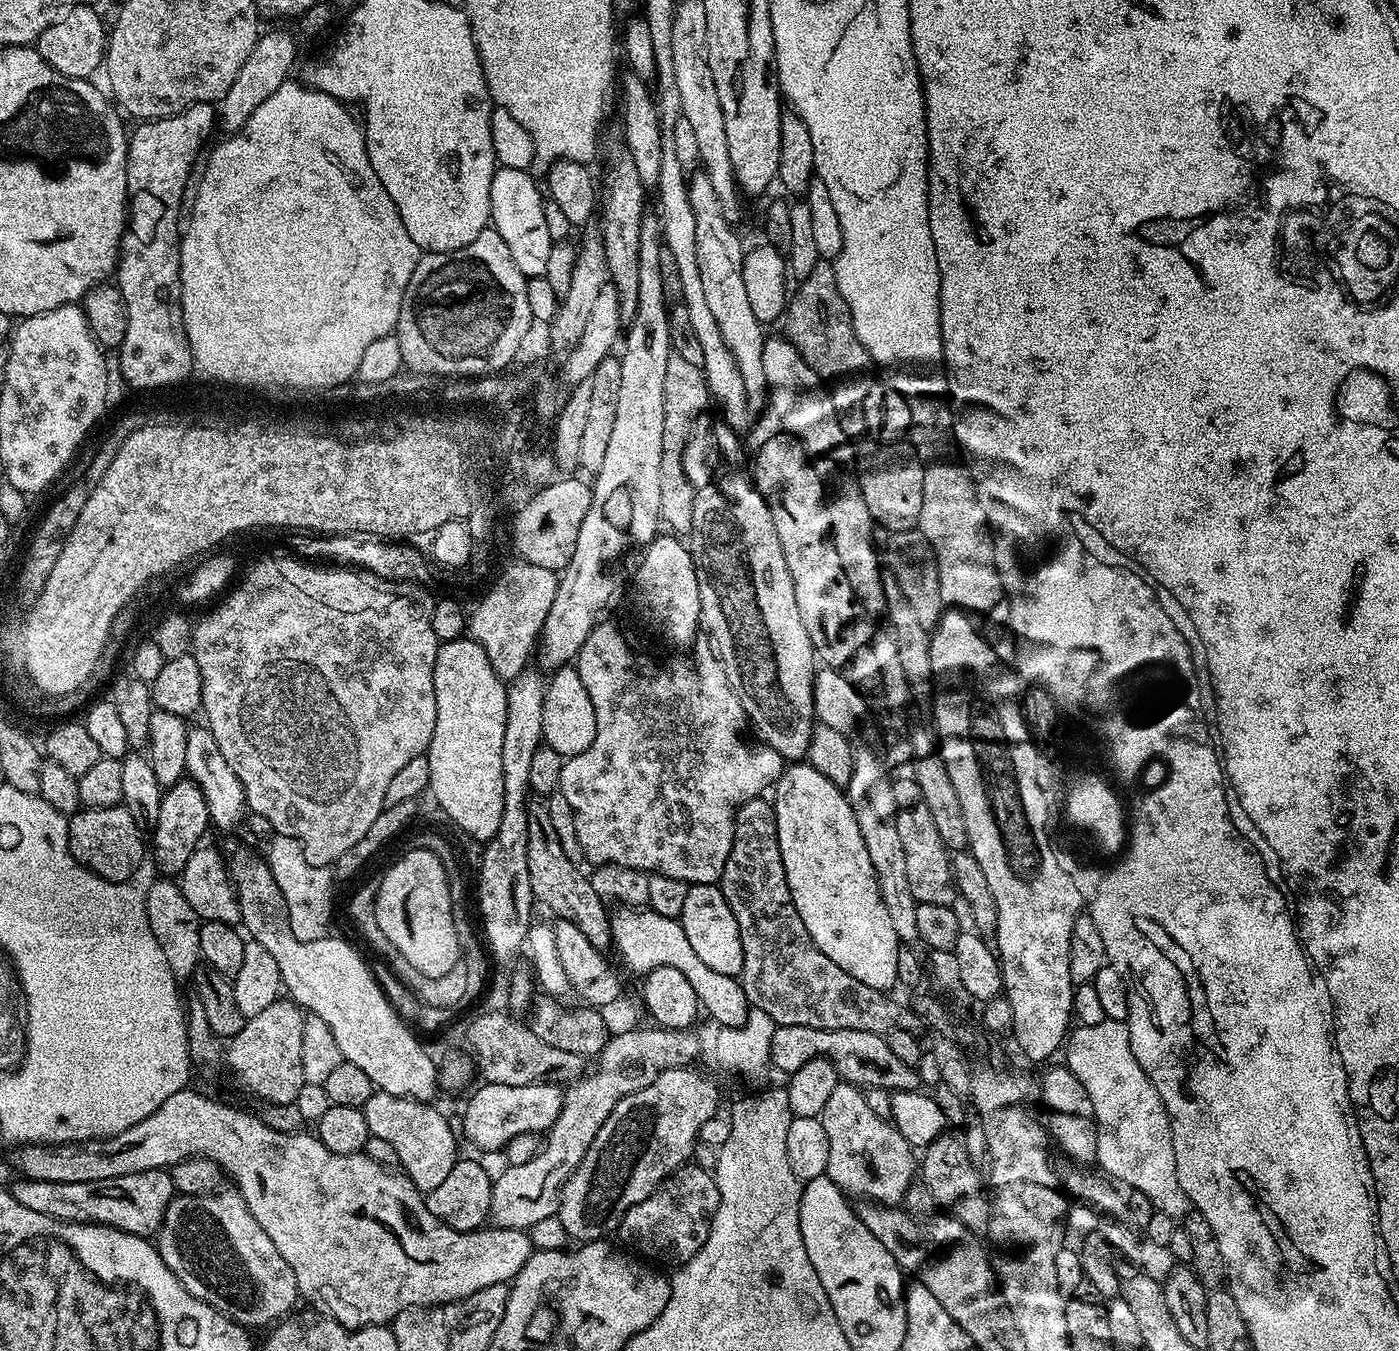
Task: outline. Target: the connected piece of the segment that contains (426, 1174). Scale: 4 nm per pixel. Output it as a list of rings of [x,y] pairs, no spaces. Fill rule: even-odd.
[[[379,1090],[373,1091],[364,1103],[364,1117],[369,1133],[394,1146],[394,1154],[400,1159],[399,1167],[409,1176],[421,1194],[435,1190],[456,1165],[457,1133],[448,1124],[449,1117],[443,1115],[431,1103],[414,1100],[410,1096],[395,1096]]]

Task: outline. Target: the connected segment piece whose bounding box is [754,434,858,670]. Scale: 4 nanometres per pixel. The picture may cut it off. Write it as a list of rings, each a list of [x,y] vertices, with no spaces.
[[[791,434],[779,435],[770,437],[757,450],[754,483],[774,520],[774,530],[778,532],[778,542],[782,544],[782,554],[786,558],[786,566],[794,582],[794,598],[798,602],[798,614],[802,614],[802,626],[806,626],[806,634],[810,634],[812,649],[827,667],[840,670],[852,659],[854,651],[852,619],[855,618],[856,612],[858,613],[858,608],[854,603],[850,582],[846,582],[842,562],[838,562],[838,550],[834,550],[834,542],[830,535],[826,485],[812,468],[800,441]]]

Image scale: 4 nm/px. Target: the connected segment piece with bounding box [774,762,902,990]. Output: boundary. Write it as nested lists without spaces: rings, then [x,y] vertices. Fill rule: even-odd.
[[[796,762],[791,766],[785,767],[783,776],[775,781],[775,788],[776,833],[778,834],[778,846],[782,854],[782,866],[786,870],[786,882],[792,895],[792,901],[802,918],[802,922],[806,926],[806,930],[810,934],[810,938],[823,950],[826,958],[830,958],[830,962],[842,966],[842,970],[846,970],[846,974],[858,978],[858,982],[866,982],[866,986],[871,988],[888,990],[891,984],[895,985],[897,983],[898,954],[902,945],[898,934],[894,930],[894,925],[890,922],[890,914],[886,914],[886,906],[882,906],[882,898],[878,890],[874,866],[870,866],[870,854],[866,854],[866,842],[862,842],[862,830],[858,830],[858,822],[854,818],[852,803],[848,801],[847,795],[845,795],[840,787],[834,782],[830,782],[830,778],[818,774],[818,770],[814,770],[812,765],[807,762]]]

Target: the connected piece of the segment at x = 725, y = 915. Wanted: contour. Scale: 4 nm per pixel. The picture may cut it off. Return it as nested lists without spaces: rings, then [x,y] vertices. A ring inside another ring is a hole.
[[[716,884],[691,885],[678,919],[686,930],[686,938],[690,938],[690,946],[694,946],[694,954],[698,954],[698,958],[702,958],[710,970],[739,977],[742,970],[742,938],[738,934],[734,910],[730,910],[730,902],[726,902],[720,887]]]

